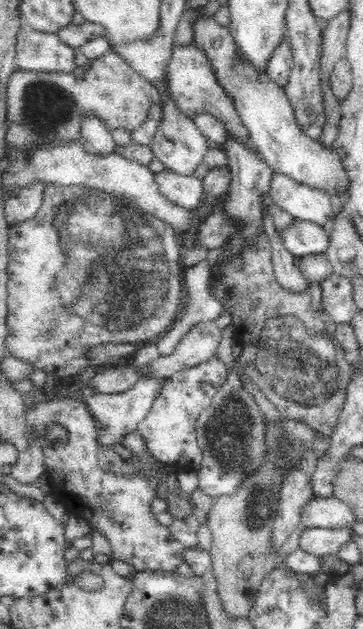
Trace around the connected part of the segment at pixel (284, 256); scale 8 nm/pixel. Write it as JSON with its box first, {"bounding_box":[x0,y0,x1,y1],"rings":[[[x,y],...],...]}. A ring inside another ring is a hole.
{"bounding_box":[265,214,311,294],"rings":[[[270,214],[265,219],[265,234],[270,238],[272,245],[271,263],[273,264],[273,273],[279,286],[296,294],[308,290],[311,282],[304,278],[302,271],[296,264],[296,257],[286,249],[280,236],[277,236]]]}

